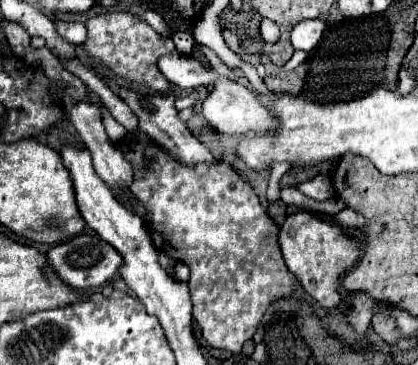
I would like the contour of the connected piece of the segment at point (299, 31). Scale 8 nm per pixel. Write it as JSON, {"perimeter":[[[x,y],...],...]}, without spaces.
{"perimeter":[[[305,20],[299,22],[293,32],[291,32],[291,44],[295,50],[313,50],[317,46],[317,42],[321,40],[325,30],[325,22],[323,20]]]}

